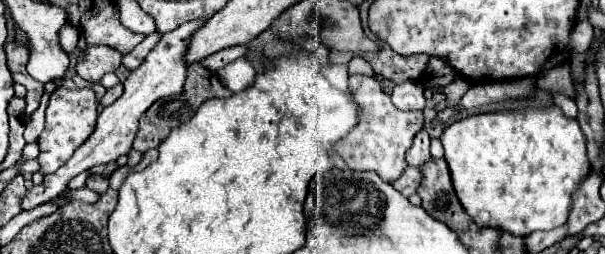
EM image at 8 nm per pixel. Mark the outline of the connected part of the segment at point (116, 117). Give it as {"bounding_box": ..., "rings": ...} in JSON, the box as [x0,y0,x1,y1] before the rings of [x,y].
{"bounding_box":[23,18,207,210],"rings":[[[199,18],[199,20],[191,20],[183,26],[179,26],[179,30],[171,30],[165,32],[159,40],[159,44],[147,54],[147,58],[143,60],[143,64],[135,70],[131,70],[131,74],[127,76],[127,80],[123,82],[125,90],[123,94],[107,108],[103,108],[103,112],[99,114],[99,124],[95,128],[95,132],[91,134],[91,138],[87,138],[87,142],[83,142],[83,146],[79,146],[75,150],[75,154],[69,158],[69,162],[65,162],[57,172],[45,176],[45,182],[27,190],[25,198],[23,198],[23,210],[31,210],[39,204],[45,204],[49,200],[53,200],[55,196],[63,194],[67,188],[67,182],[71,178],[75,178],[81,172],[91,170],[93,166],[99,164],[107,164],[111,160],[117,160],[123,154],[129,154],[133,140],[137,136],[139,130],[139,120],[141,116],[147,112],[147,108],[163,98],[163,96],[171,96],[171,94],[181,94],[183,86],[185,86],[185,76],[187,76],[187,52],[189,52],[189,42],[191,36],[207,22],[207,18]]]}

